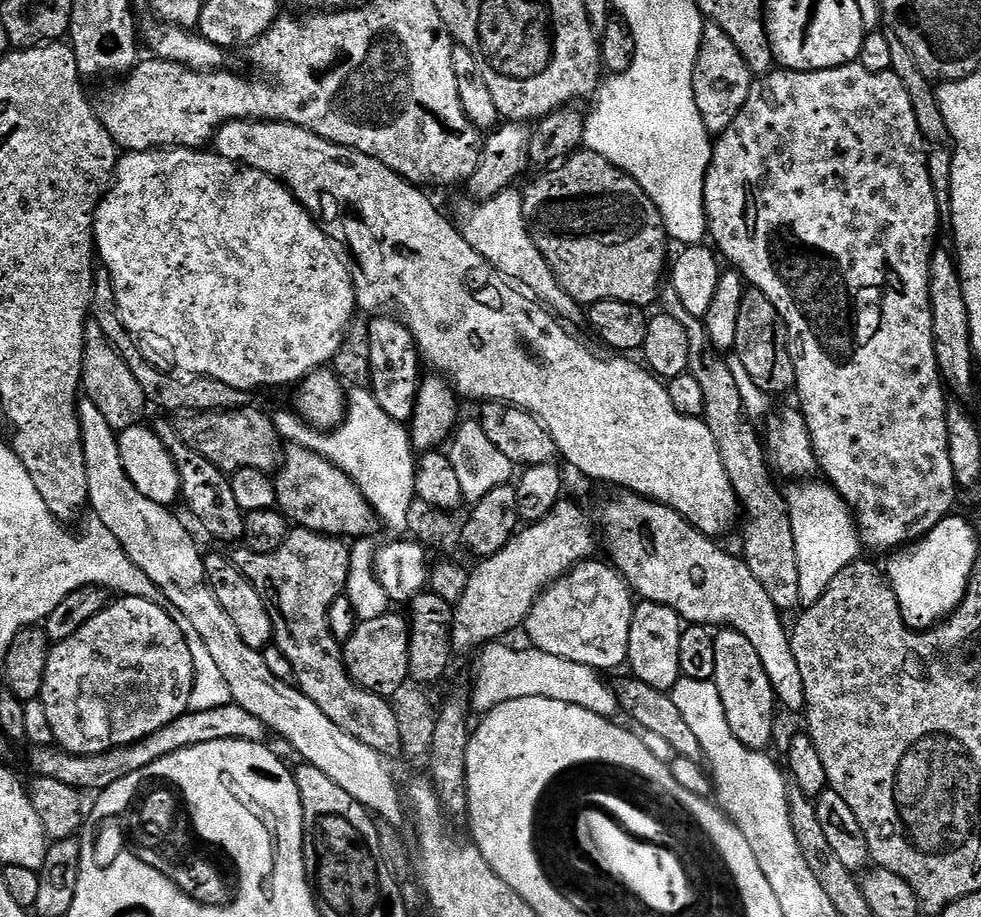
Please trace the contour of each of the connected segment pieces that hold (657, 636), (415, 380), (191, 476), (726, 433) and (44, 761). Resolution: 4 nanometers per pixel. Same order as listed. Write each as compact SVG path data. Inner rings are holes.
M640 600L632 609L632 621L630 622L630 646L626 664L627 667L632 667L631 675L635 679L646 682L646 686L654 686L654 690L671 693L672 687L682 678L678 653L682 647L684 629L685 625L680 615L670 610L670 606Z
M376 314L368 320L370 334L370 391L372 397L382 406L385 414L390 414L392 420L407 425L414 414L416 395L420 389L420 364L422 357L416 347L410 330L404 321L392 314Z
M160 419L164 420L154 424L154 430L158 434L158 438L162 440L162 446L166 446L170 458L174 458L174 466L178 466L183 503L188 503L189 510L196 515L196 520L204 527L206 535L213 536L214 539L221 540L224 544L233 543L232 545L235 545L237 542L243 541L246 513L239 508L237 499L234 498L229 477L222 470L218 470L218 466L214 466L214 462L206 462L206 458L202 458L202 454L190 450L190 446L186 446L186 442L182 442L176 425L171 419Z
M671 286L665 287L661 291L658 304L659 307L664 307L661 308L663 315L678 318L678 323L686 330L686 338L690 338L690 362L687 375L698 378L698 386L702 386L702 398L706 398L702 419L706 426L710 426L710 434L714 434L714 442L718 442L718 454L722 458L722 466L726 466L726 474L734 486L739 507L742 509L742 524L744 520L743 562L750 570L750 574L754 574L754 578L758 578L762 590L766 590L766 594L770 594L776 608L787 610L787 608L797 607L796 609L799 609L802 601L798 590L798 550L794 546L794 530L790 526L788 502L782 488L780 492L779 486L772 481L774 472L770 467L761 433L760 436L756 433L756 428L752 425L755 423L750 419L748 411L744 409L742 394L738 391L740 382L737 373L732 373L731 366L720 357L723 356L721 349L715 348L710 342L710 334L706 330L703 319L690 314L686 310L686 306L682 306L682 298L678 298L678 294Z
M231 703L217 706L215 710L194 710L183 712L170 726L162 726L154 734L142 738L125 748L115 748L97 756L75 756L59 746L36 746L32 751L32 768L36 776L54 778L58 782L66 782L66 786L87 790L109 788L118 778L126 778L126 774L134 774L138 770L146 770L154 762L166 758L170 754L178 754L178 750L186 750L190 746L202 746L206 742L222 742L223 740L245 740L255 744L263 744L269 739L270 731L261 719L254 714L242 710L242 706Z

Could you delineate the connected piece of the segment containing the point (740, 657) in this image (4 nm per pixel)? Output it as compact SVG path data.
M724 628L715 633L714 674L718 698L722 698L722 710L726 710L726 722L734 730L734 738L742 742L751 752L765 751L772 740L772 731L776 728L778 701L776 691L758 658L758 650L740 632Z

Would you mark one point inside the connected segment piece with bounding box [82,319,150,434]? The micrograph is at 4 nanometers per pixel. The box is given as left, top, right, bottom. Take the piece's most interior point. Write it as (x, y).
(107, 380)

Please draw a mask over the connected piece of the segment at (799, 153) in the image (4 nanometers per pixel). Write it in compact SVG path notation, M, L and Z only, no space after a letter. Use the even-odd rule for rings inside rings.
M853 62L843 64L837 68L819 68L816 72L773 70L761 75L759 78L753 79L752 89L746 98L746 106L742 106L738 118L734 118L734 122L730 122L728 129L715 137L712 145L712 161L708 166L708 173L704 179L704 209L706 210L706 218L708 219L708 236L710 240L713 240L711 243L714 245L715 251L725 261L728 259L732 263L729 265L735 271L739 272L751 287L756 288L762 294L766 294L766 298L770 298L770 302L774 302L774 310L778 310L778 314L784 320L784 327L788 329L789 341L794 342L794 347L792 348L792 361L794 362L794 374L796 375L794 396L800 399L798 411L804 416L804 421L808 427L819 471L822 473L822 476L824 472L823 479L831 484L833 490L848 503L860 533L861 545L865 549L873 548L876 552L888 554L893 550L899 550L919 540L920 537L925 536L930 530L934 530L934 526L938 526L938 522L942 522L942 518L946 518L953 511L952 503L956 500L955 490L957 491L958 488L954 466L950 466L950 442L946 434L945 412L949 401L946 397L946 385L940 378L938 358L934 354L934 322L932 321L930 290L928 289L928 283L930 282L930 258L937 247L936 235L940 232L942 217L940 215L940 207L938 206L938 198L934 198L934 186L930 182L928 148L924 143L922 134L918 130L918 118L914 118L914 102L910 102L910 94L906 94L906 86L902 86L902 78L895 76L892 71L871 72L863 68L859 62Z

